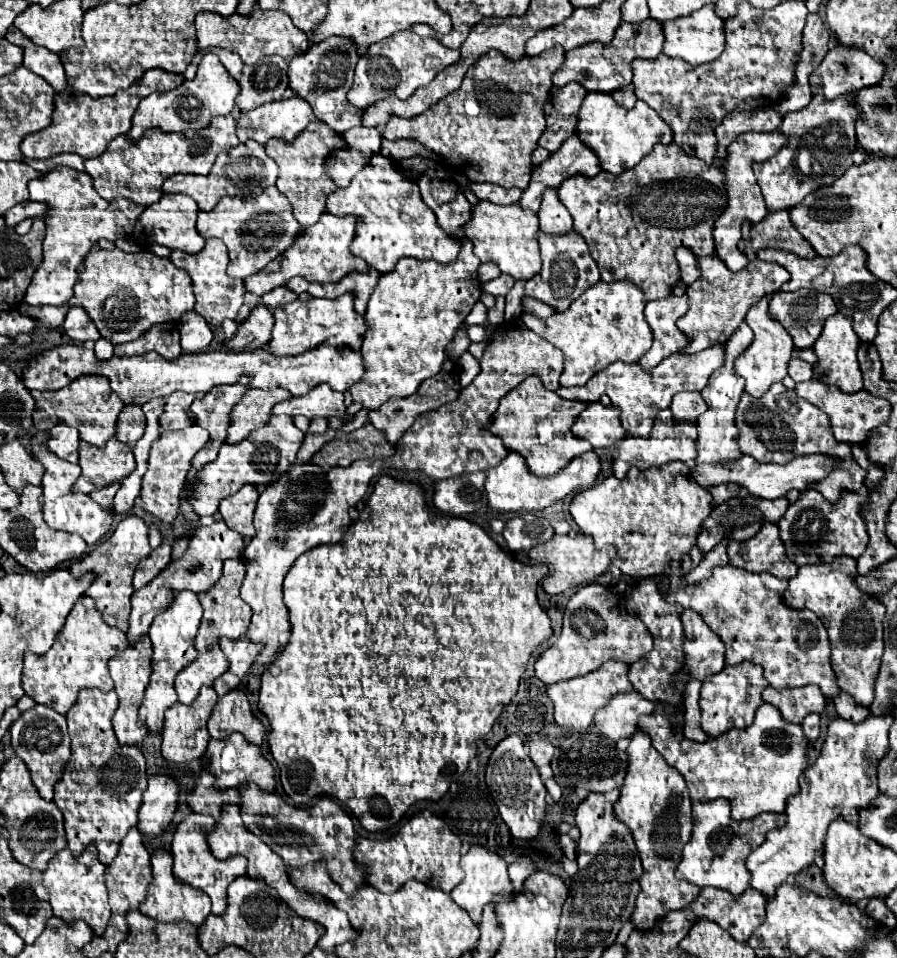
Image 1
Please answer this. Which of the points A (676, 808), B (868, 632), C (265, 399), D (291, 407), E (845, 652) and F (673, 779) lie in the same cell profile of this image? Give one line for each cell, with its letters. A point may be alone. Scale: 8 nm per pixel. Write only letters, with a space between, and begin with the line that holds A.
A F
B E
C
D

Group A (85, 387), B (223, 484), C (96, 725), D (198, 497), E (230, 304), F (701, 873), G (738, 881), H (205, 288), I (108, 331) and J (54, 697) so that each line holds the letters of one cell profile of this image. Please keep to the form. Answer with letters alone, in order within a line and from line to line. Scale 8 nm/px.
A
B D
C
E H
F G
I
J

